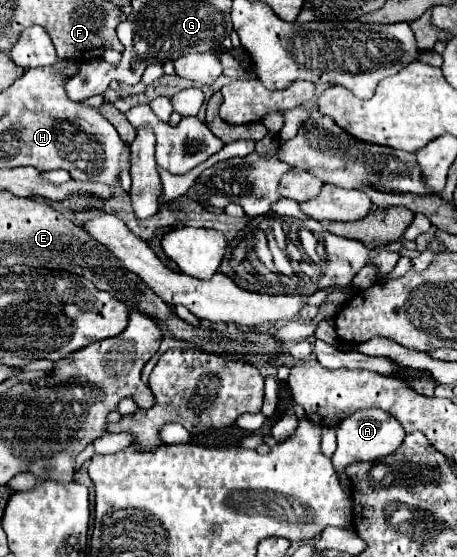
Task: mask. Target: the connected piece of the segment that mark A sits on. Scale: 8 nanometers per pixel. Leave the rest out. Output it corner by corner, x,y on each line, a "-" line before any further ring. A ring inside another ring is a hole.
361,409
341,421
337,427
337,451
333,453
333,467
337,473
343,473
343,467
359,461
377,461
393,453
401,441
405,439
405,431
395,417
381,409

